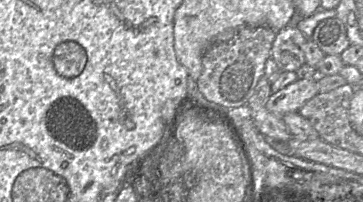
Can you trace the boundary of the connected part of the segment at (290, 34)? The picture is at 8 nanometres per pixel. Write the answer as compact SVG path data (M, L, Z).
M295 24L277 32L272 44L271 57L281 71L297 71L306 63L304 44L306 38Z

